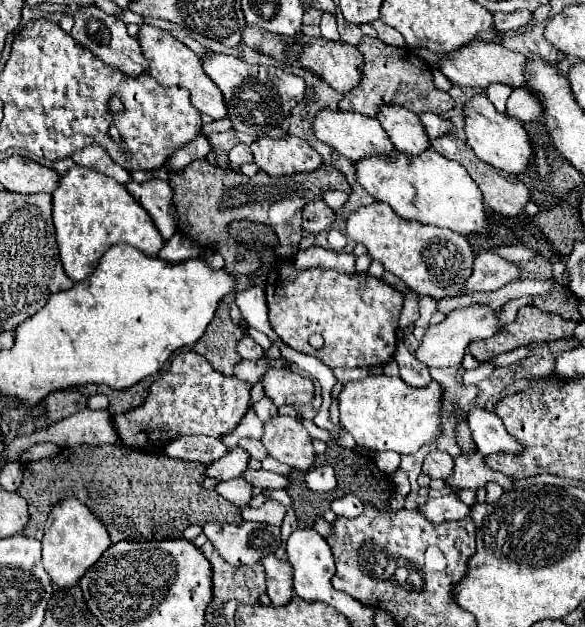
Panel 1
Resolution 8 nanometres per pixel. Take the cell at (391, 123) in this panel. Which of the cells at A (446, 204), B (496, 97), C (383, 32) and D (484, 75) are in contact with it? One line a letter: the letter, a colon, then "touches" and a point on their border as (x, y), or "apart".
A: touches (413, 155)
B: apart
C: apart
D: apart

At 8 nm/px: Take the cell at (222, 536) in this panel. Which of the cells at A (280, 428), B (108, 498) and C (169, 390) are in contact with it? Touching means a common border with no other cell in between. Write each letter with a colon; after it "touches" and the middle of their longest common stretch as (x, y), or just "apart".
A: apart
B: touches (223, 523)
C: apart

